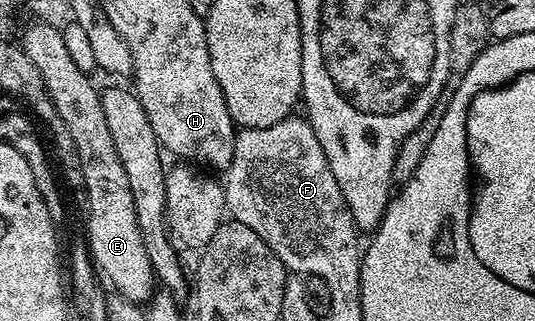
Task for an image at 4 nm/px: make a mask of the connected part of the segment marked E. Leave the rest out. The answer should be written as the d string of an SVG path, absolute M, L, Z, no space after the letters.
M32 23L24 31L24 40L22 40L22 46L26 57L30 57L30 61L34 61L34 65L38 69L38 73L42 77L44 82L44 90L46 92L47 102L52 102L52 107L56 110L56 115L61 119L63 130L70 133L70 137L74 141L74 149L78 149L78 157L80 158L80 168L82 169L82 177L84 178L84 186L82 188L83 194L88 194L88 223L86 222L86 240L87 247L91 254L91 260L93 264L109 279L110 282L116 286L115 290L123 297L123 299L129 299L132 303L143 304L145 301L151 300L154 294L154 276L152 273L152 266L150 265L150 257L146 253L146 245L142 241L142 233L138 229L138 221L136 220L136 214L134 213L134 197L130 193L130 184L126 177L126 169L122 169L122 160L118 158L118 153L114 149L114 141L110 138L110 128L106 125L106 117L102 114L102 101L100 100L100 91L98 87L95 87L91 83L89 72L78 69L78 65L74 65L74 61L70 61L70 53L66 49L66 41L64 40L64 32L58 26L51 27L48 23Z

